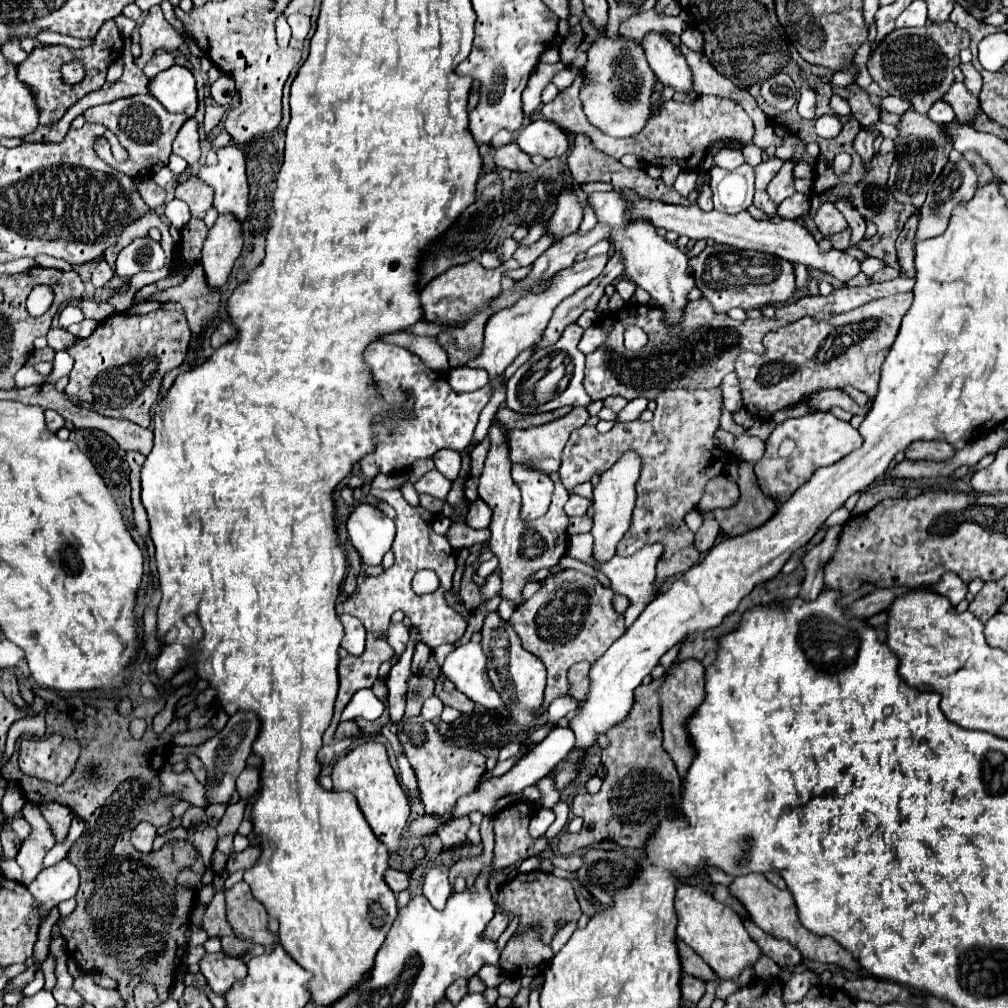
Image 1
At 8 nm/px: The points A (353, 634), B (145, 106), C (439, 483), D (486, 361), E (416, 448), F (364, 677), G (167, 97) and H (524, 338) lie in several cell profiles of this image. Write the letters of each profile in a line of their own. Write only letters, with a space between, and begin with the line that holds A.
A
B
C
D H
E
F
G

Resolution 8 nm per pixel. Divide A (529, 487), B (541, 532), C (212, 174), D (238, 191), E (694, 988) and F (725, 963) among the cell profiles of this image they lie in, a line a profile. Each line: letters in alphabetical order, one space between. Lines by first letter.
A
B
C D
E
F

